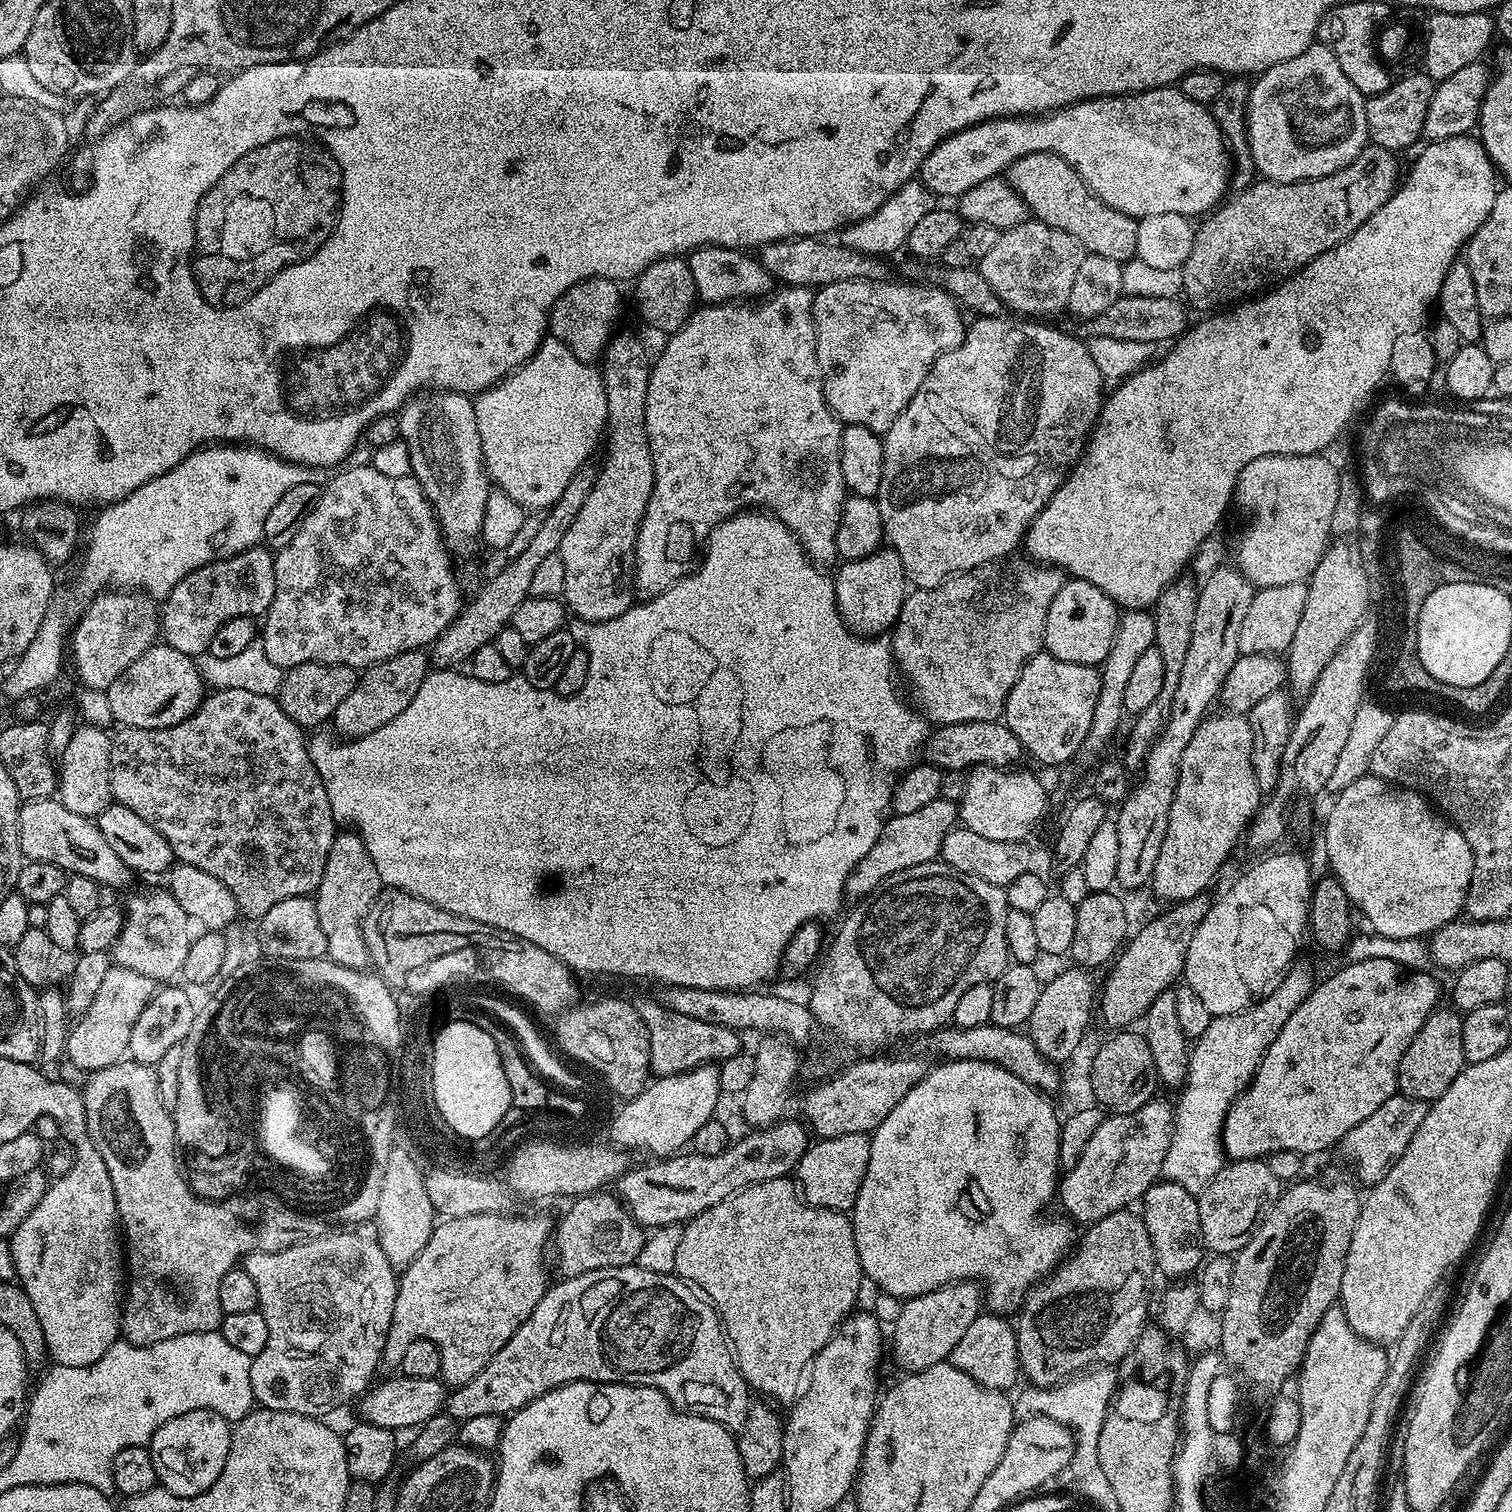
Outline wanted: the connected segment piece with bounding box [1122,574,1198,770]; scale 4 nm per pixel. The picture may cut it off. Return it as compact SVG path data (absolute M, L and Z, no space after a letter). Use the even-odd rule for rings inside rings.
M1185 574L1176 580L1157 598L1154 605L1154 647L1162 654L1162 662L1166 662L1166 678L1162 682L1162 694L1154 698L1148 709L1135 713L1132 729L1128 732L1128 741L1124 744L1122 761L1128 770L1139 769L1152 749L1152 744L1160 737L1160 731L1166 726L1170 706L1174 698L1174 690L1178 690L1178 678L1182 676L1182 665L1186 662L1186 653L1190 650L1190 633L1194 631L1194 610L1196 609L1197 581Z

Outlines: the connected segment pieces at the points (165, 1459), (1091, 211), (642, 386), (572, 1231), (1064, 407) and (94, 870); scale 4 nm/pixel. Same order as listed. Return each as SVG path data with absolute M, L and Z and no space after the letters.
M190 1410L186 1414L178 1414L178 1418L170 1418L170 1422L166 1422L166 1426L162 1426L154 1434L150 1445L159 1487L175 1496L197 1496L210 1490L210 1486L214 1486L218 1474L222 1474L226 1466L226 1458L230 1454L232 1430L233 1425L229 1420L222 1418L222 1414L214 1410Z
M1053 152L1026 154L1018 158L1006 173L1008 184L1026 202L1029 213L1046 226L1065 231L1076 239L1085 253L1111 260L1128 262L1136 255L1137 217L1122 214L1114 206L1098 199L1078 178L1078 174L1066 161Z
M624 332L613 335L604 347L604 354L598 364L598 371L606 390L606 444L604 464L599 465L600 473L594 482L593 490L586 497L578 516L566 531L559 549L562 566L566 566L566 586L562 599L567 611L580 620L588 620L589 625L601 624L610 618L618 618L634 603L634 565L636 562L636 539L640 523L646 510L646 502L654 488L654 462L648 445L648 435L644 425L646 410L646 390L650 382L652 364L644 344L636 336Z
M601 1190L577 1196L569 1204L572 1205L568 1213L561 1218L560 1224L558 1220L554 1228L554 1252L556 1248L556 1264L560 1267L561 1277L636 1264L646 1232L632 1219L619 1196Z
M1004 314L977 316L972 324L967 325L964 341L937 358L912 400L898 418L894 419L890 430L883 433L882 486L878 486L878 494L874 499L882 514L885 541L896 551L898 558L902 558L904 579L913 589L933 588L944 580L949 580L951 576L959 576L961 572L972 572L991 560L1011 557L1015 553L1012 551L1016 547L1021 547L1034 518L1048 505L1050 498L1060 489L1060 484L1072 471L1076 461L1083 456L1084 446L1100 416L1100 405L1105 395L1105 377L1096 362L1093 349L1088 349L1083 339L1075 335L1067 336L1056 328L1047 328L1044 324L1027 324L1029 321L1024 318L1007 320L1006 317Z
M59 799L30 800L21 803L18 834L25 861L50 862L74 876L97 880L105 889L128 888L134 879L131 868L114 854L95 819L74 814L60 804Z

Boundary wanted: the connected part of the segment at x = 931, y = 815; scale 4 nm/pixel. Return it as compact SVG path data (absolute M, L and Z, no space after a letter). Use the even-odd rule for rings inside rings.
M943 798L930 802L930 806L922 806L922 810L914 810L914 814L893 815L880 831L870 854L866 854L866 858L862 858L862 862L858 862L858 866L854 866L848 876L847 895L855 898L869 896L886 878L910 866L933 863L939 857L946 834L950 834L950 830L957 827L957 824L957 801Z

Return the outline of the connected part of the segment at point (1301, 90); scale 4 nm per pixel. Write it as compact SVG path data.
M1314 42L1298 58L1259 73L1248 90L1248 149L1257 173L1279 184L1317 180L1342 170L1369 143L1365 97L1342 74L1327 44Z

